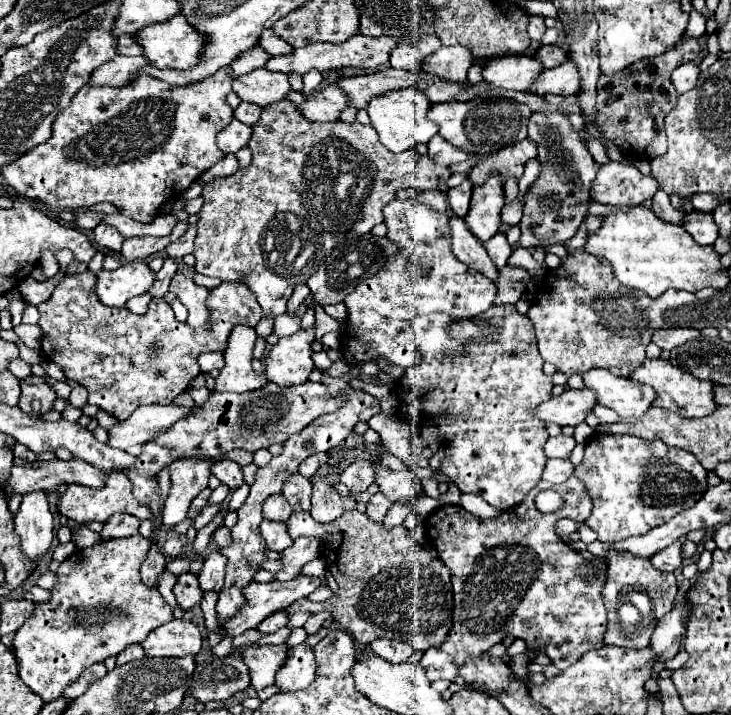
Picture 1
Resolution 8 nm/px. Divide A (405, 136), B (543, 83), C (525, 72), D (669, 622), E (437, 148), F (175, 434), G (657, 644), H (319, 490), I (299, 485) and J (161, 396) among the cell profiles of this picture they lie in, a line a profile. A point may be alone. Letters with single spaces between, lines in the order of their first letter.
A
B
C
D G
E
F
H
I
J

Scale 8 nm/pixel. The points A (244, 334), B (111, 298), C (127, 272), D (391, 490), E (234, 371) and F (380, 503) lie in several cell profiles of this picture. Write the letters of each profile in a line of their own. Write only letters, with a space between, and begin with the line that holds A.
A E
B C
D
F

